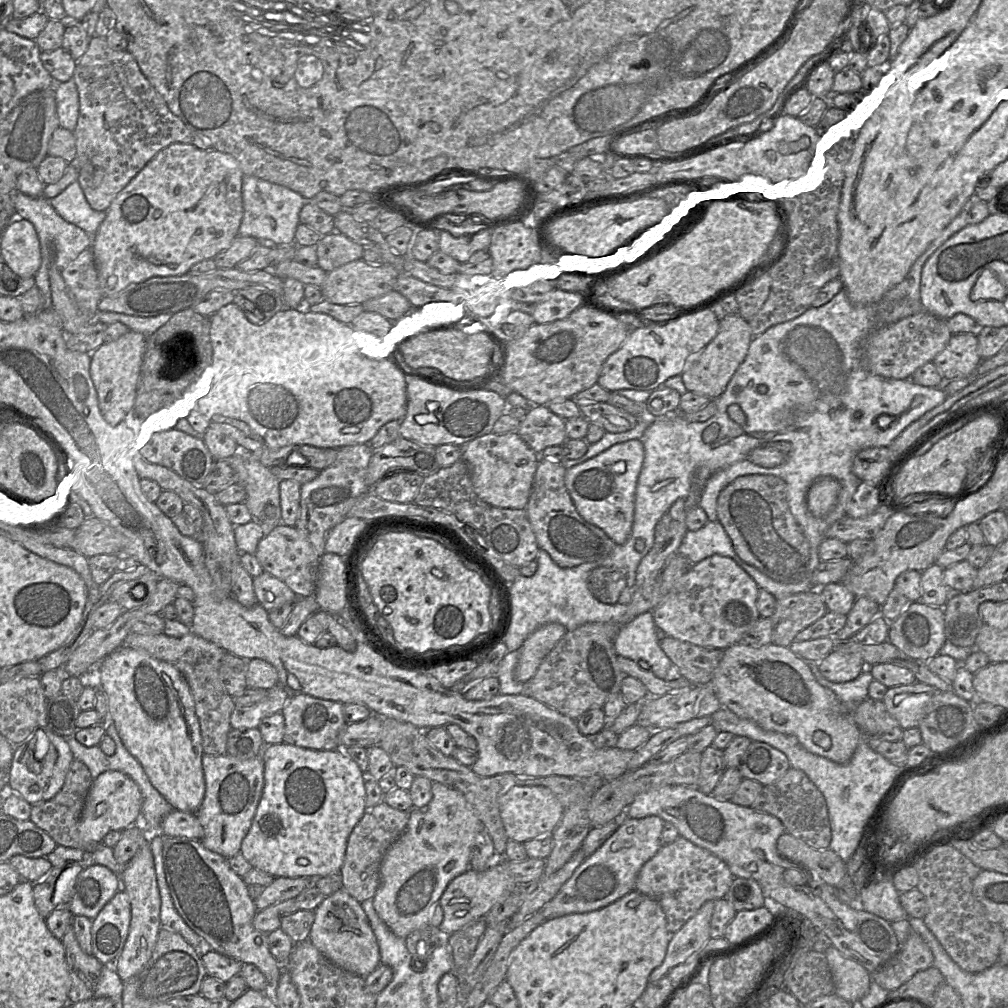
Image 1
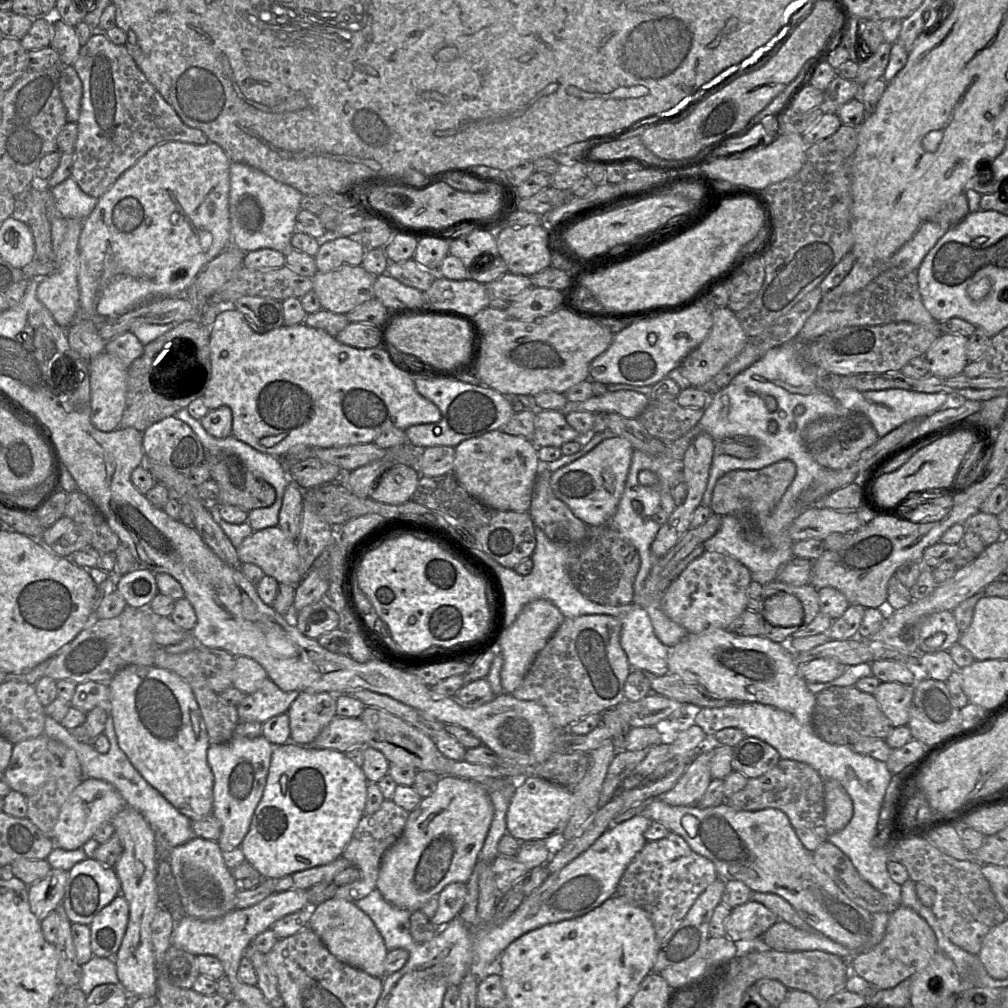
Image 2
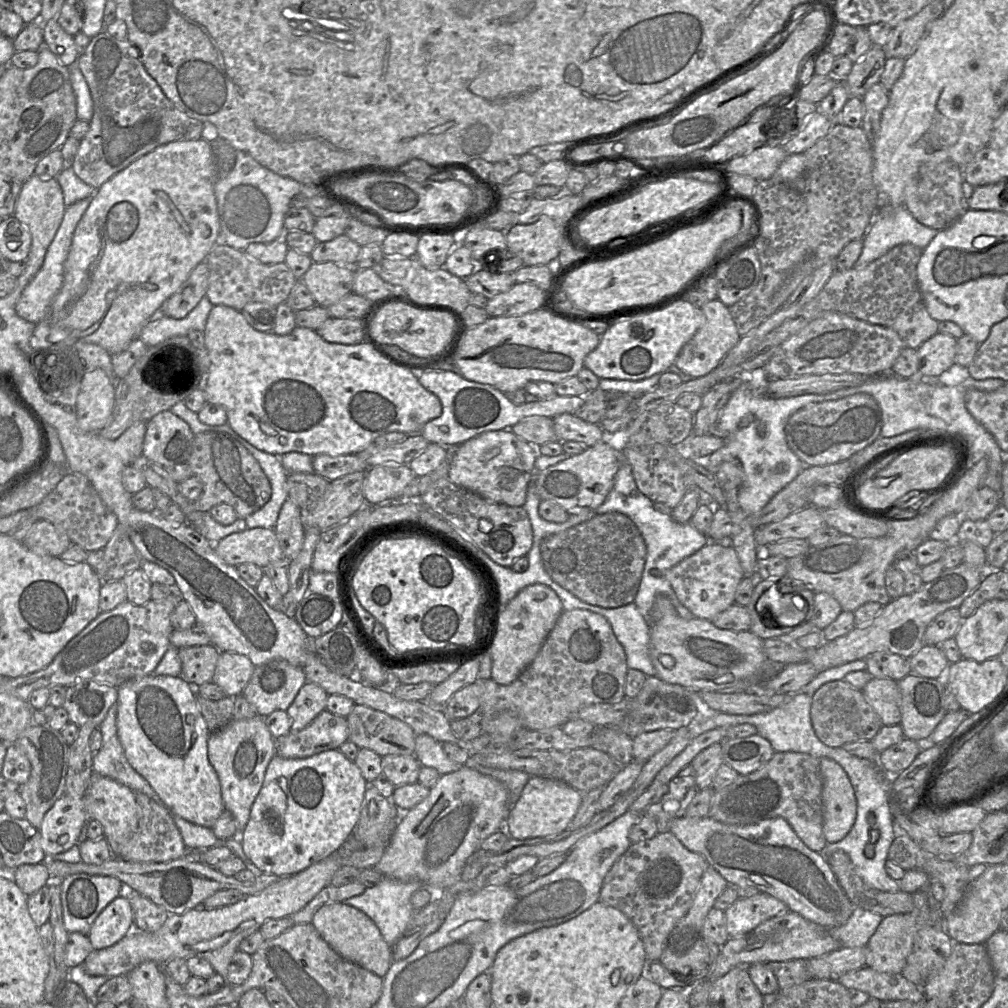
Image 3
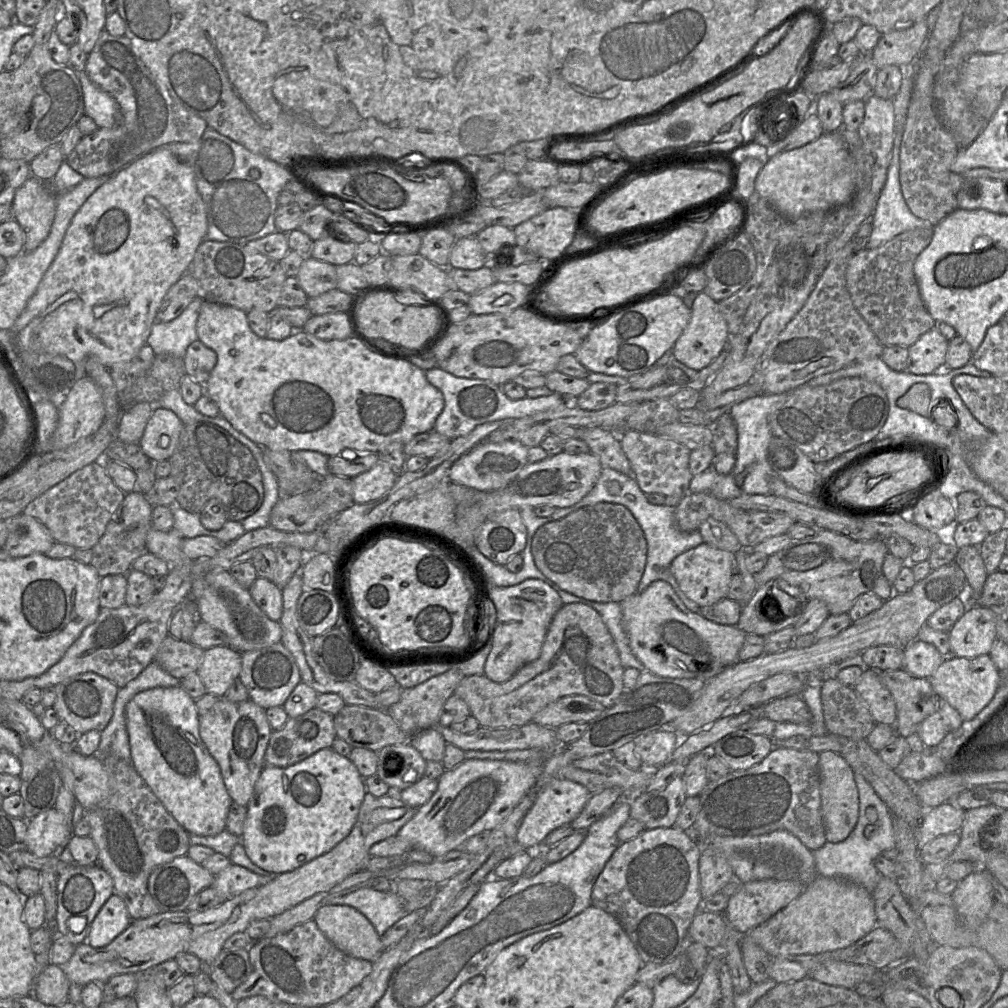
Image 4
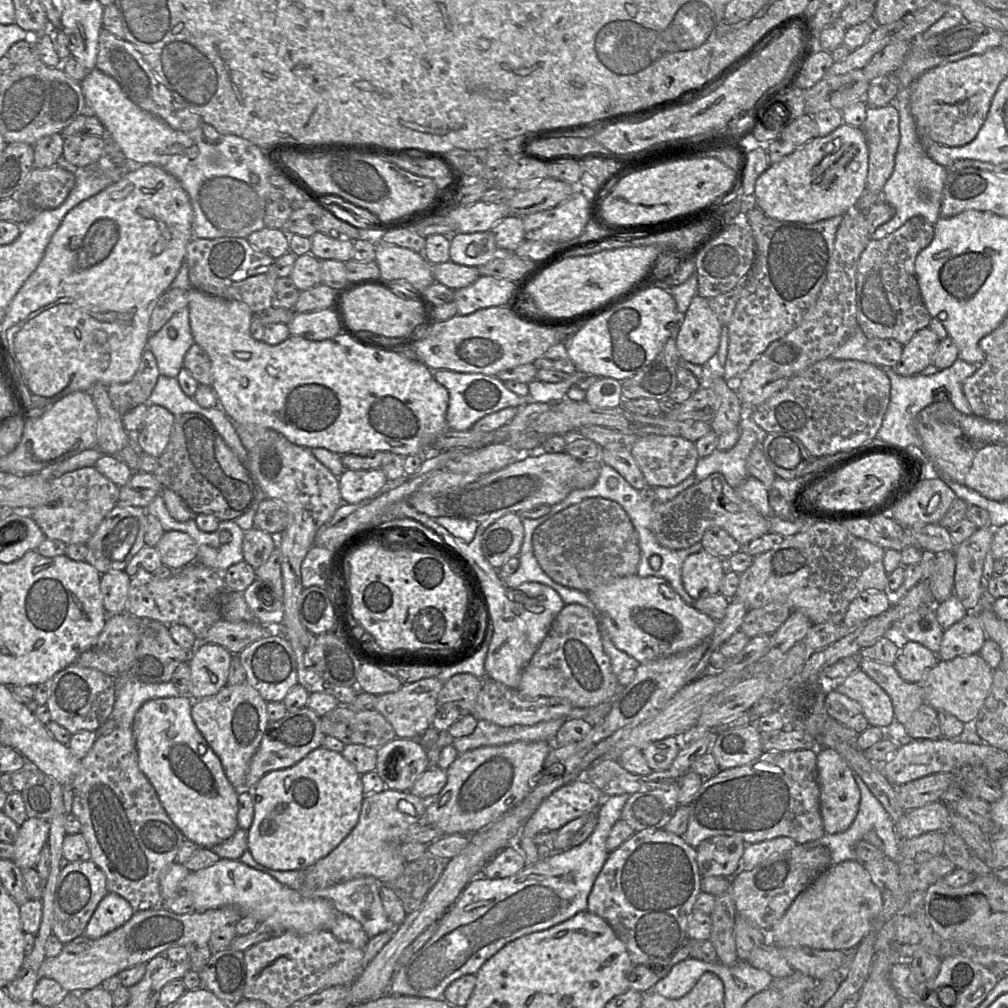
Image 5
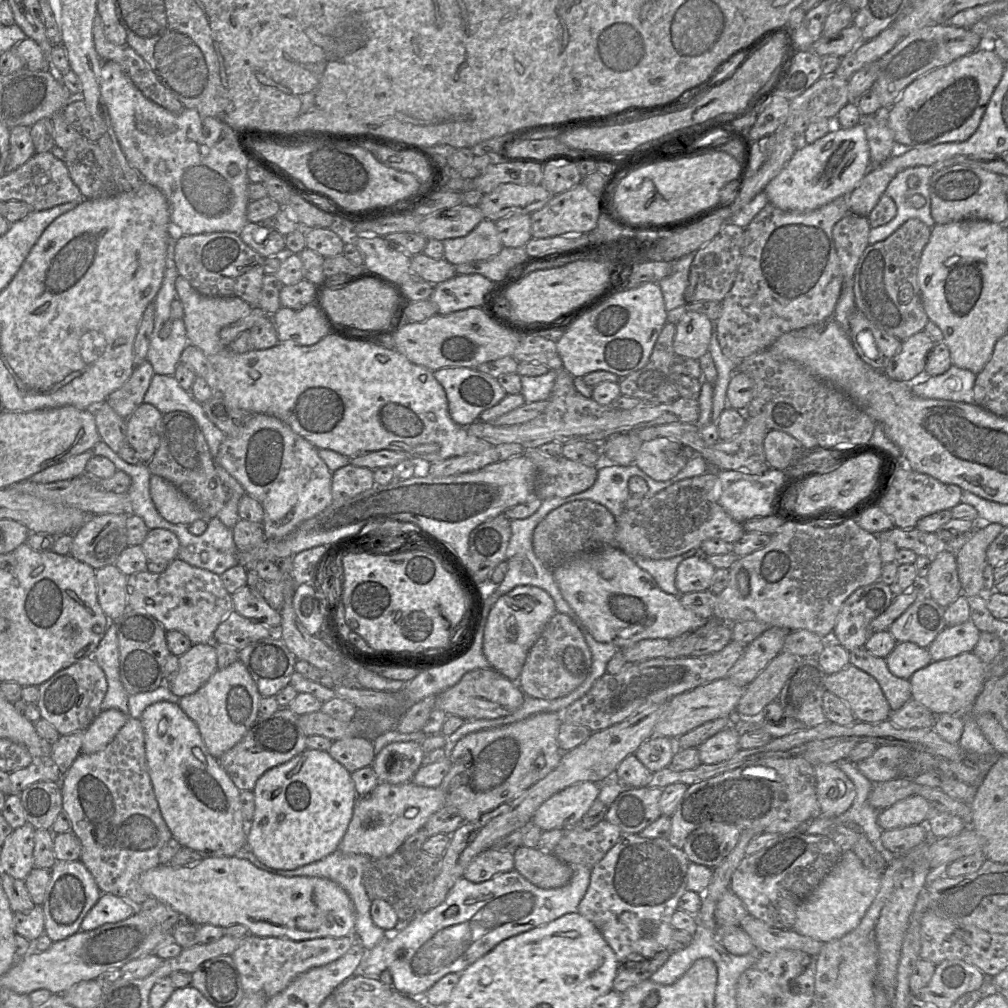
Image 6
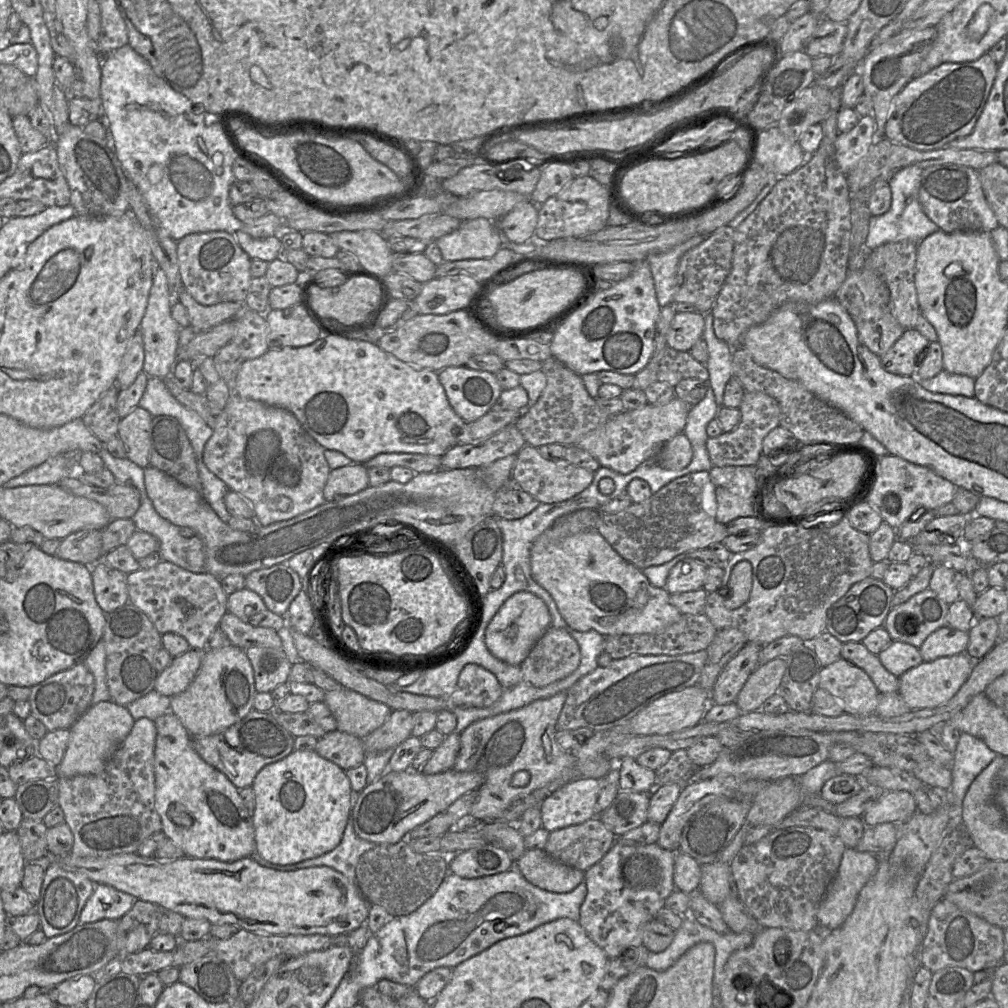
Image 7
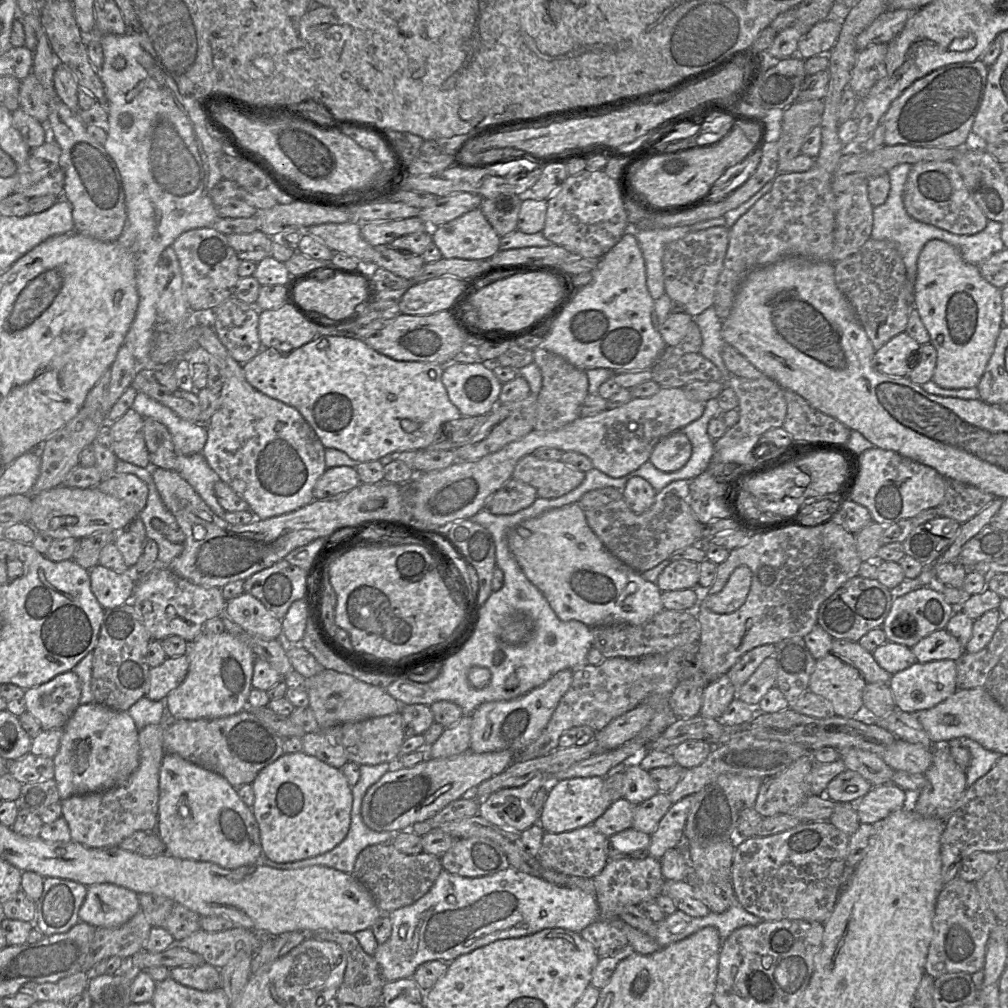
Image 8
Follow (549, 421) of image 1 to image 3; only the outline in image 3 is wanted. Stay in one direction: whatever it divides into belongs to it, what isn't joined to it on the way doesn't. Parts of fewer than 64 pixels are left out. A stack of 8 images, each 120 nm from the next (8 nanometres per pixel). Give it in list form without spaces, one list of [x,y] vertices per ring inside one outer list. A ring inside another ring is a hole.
[[[571,413],[553,418],[554,431],[558,442],[576,441],[587,447],[604,441],[604,431],[599,424],[591,424]]]

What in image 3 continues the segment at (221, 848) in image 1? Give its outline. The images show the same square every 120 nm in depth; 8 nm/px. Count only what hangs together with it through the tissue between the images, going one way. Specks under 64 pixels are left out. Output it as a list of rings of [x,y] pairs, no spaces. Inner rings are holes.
[[[261,716],[241,720],[233,719],[222,728],[209,734],[208,760],[219,778],[224,807],[232,813],[235,820],[237,833],[234,837],[238,837],[238,839],[248,823],[252,804],[262,787],[267,767],[275,755],[276,739],[270,733]]]

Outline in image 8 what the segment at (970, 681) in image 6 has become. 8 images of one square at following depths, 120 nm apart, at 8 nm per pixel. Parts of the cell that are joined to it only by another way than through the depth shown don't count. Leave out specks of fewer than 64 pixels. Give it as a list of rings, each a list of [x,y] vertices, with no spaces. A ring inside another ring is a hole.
[[[943,659],[926,663],[916,661],[910,667],[893,674],[888,685],[898,709],[908,713],[917,713],[930,709],[953,695],[958,690],[956,676],[955,660]]]

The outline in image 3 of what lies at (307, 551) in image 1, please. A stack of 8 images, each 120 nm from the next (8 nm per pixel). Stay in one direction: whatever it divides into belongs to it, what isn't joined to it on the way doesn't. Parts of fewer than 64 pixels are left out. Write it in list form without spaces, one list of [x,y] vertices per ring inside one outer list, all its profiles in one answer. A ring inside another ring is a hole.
[[[252,528],[236,532],[214,544],[216,553],[228,564],[253,563],[260,568],[268,565],[287,566],[274,529]]]

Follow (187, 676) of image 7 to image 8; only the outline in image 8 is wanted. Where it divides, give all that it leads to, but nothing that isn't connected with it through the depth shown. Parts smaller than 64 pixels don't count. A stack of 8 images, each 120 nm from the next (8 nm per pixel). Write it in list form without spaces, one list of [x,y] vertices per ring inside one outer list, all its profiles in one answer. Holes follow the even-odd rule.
[[[187,655],[167,657],[159,666],[150,668],[149,689],[145,696],[154,701],[164,700],[184,681],[188,669]]]

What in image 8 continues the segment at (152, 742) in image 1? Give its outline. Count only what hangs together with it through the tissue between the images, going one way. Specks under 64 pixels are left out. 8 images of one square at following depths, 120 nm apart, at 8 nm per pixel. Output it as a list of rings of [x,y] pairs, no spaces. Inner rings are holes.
[[[165,754],[159,771],[159,800],[158,800],[158,836],[165,844],[166,853],[179,859],[211,862],[226,869],[236,869],[241,866],[254,864],[262,855],[259,827],[252,813],[252,809],[240,799],[237,789],[234,788],[223,776],[195,765],[177,754]]]

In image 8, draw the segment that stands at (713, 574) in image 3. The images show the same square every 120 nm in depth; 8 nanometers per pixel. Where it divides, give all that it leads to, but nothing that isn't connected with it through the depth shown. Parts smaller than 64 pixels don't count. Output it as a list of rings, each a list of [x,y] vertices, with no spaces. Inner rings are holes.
[[[687,559],[671,562],[658,576],[656,585],[664,591],[696,589],[699,582],[699,564]]]

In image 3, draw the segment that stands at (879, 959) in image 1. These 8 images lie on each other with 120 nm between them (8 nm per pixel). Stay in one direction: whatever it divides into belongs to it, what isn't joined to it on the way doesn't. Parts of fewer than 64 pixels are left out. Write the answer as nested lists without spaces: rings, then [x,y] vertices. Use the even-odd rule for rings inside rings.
[[[683,816],[671,821],[668,830],[688,850],[702,855],[708,865],[712,866],[729,885],[751,887],[767,893],[782,901],[788,910],[822,927],[833,928],[844,925],[857,908],[841,888],[826,857],[809,849],[784,818],[777,817],[740,826],[724,824],[708,816],[703,818]]]

